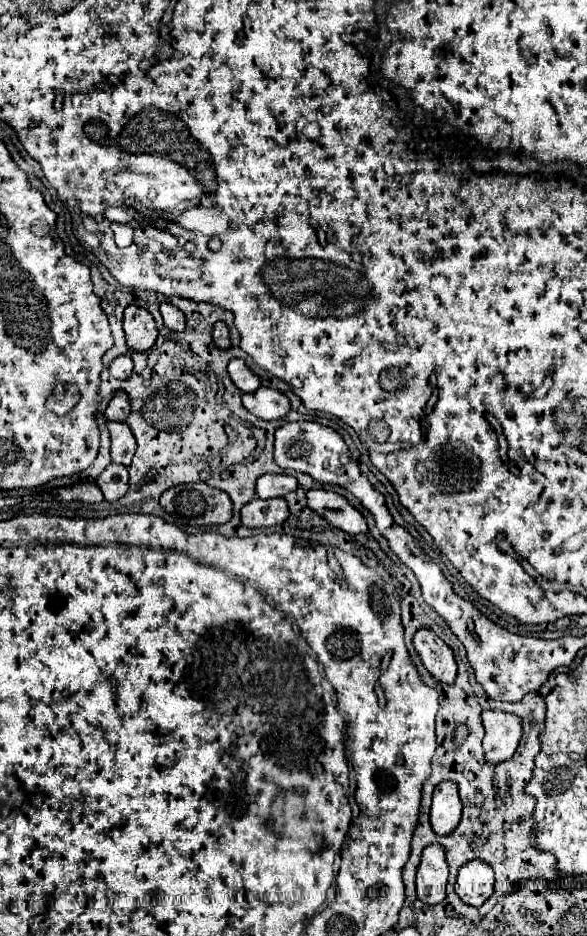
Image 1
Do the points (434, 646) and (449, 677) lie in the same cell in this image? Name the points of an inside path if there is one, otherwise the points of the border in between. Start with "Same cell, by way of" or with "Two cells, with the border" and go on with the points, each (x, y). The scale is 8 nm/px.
Same cell, by way of (448, 673)

